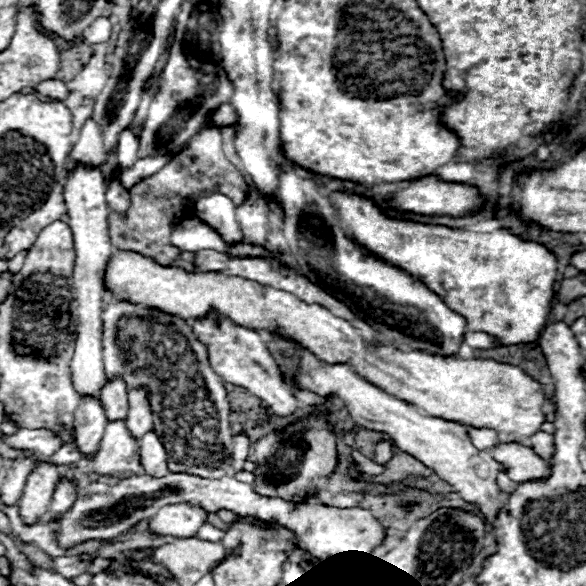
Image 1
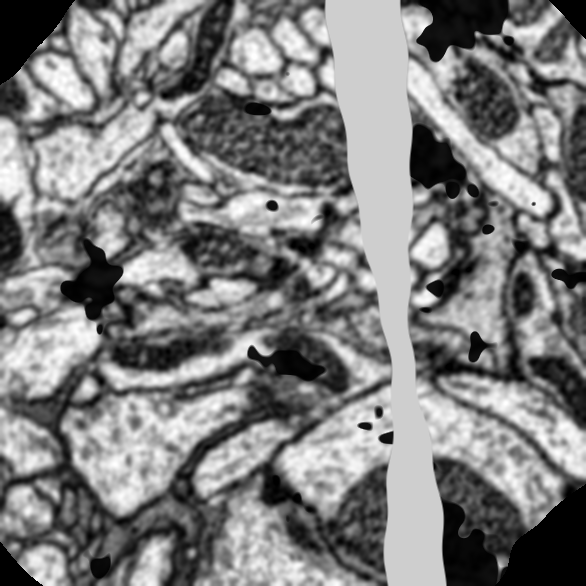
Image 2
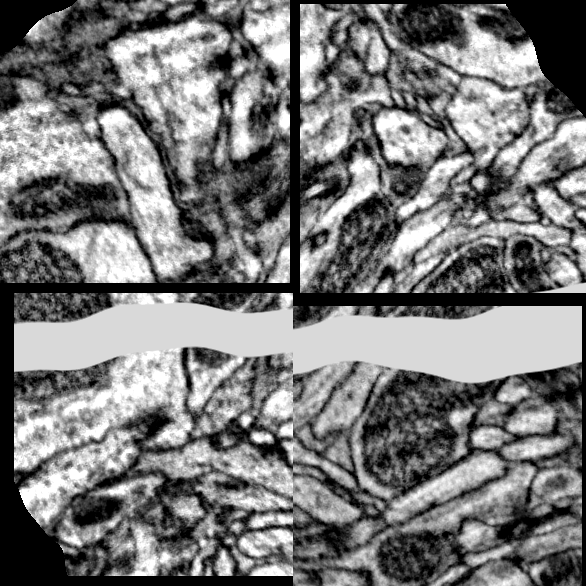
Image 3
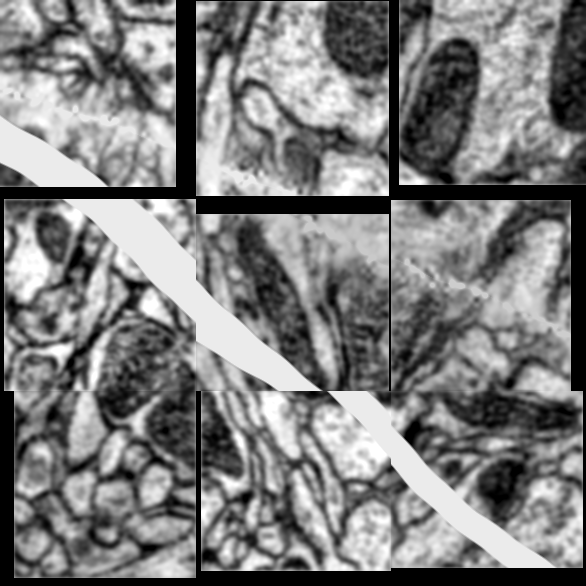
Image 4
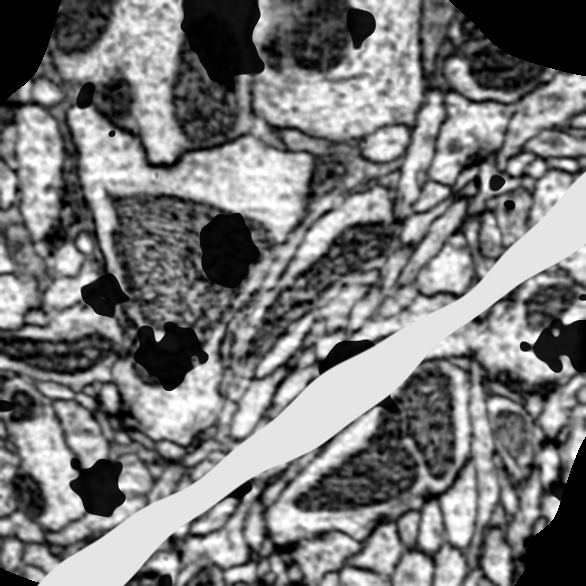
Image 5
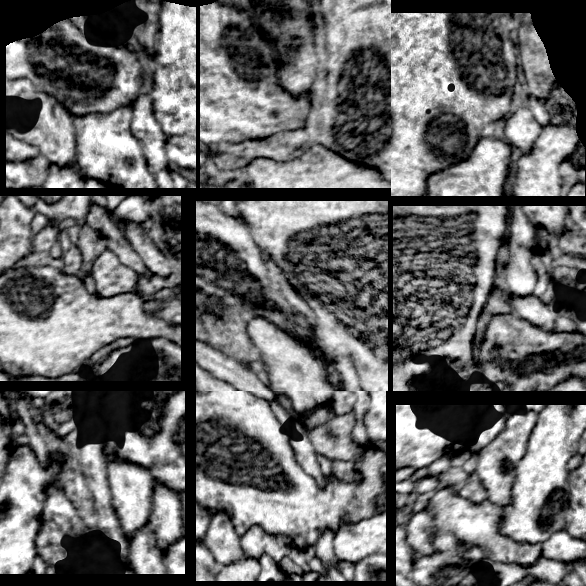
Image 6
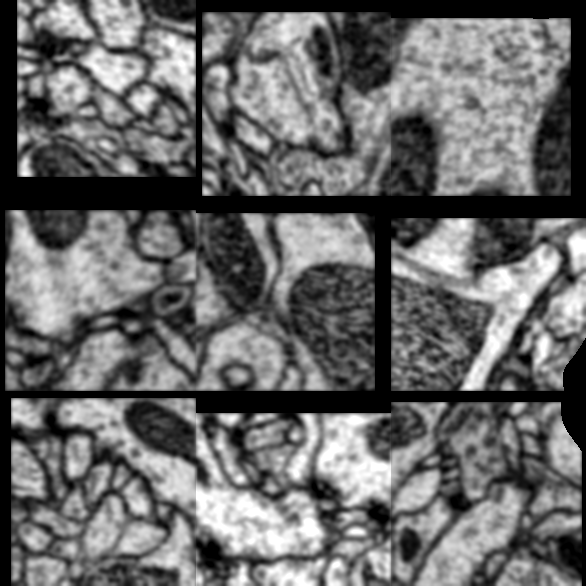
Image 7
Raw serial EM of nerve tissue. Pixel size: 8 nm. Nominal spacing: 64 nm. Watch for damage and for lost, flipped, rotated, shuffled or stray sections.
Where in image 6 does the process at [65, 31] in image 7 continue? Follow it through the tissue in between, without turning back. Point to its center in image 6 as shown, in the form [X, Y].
[12, 149]

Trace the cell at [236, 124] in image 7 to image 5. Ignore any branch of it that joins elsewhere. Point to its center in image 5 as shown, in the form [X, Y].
[386, 143]

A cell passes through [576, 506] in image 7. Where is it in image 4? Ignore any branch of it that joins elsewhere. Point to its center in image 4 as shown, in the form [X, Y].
[471, 393]

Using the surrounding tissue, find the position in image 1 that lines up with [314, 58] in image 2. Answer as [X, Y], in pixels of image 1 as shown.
[88, 414]

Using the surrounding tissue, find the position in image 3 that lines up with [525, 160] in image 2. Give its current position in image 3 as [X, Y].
[349, 568]

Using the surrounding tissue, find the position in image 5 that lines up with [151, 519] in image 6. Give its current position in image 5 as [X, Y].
[443, 545]

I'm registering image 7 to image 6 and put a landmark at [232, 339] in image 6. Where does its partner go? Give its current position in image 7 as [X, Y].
[196, 339]

